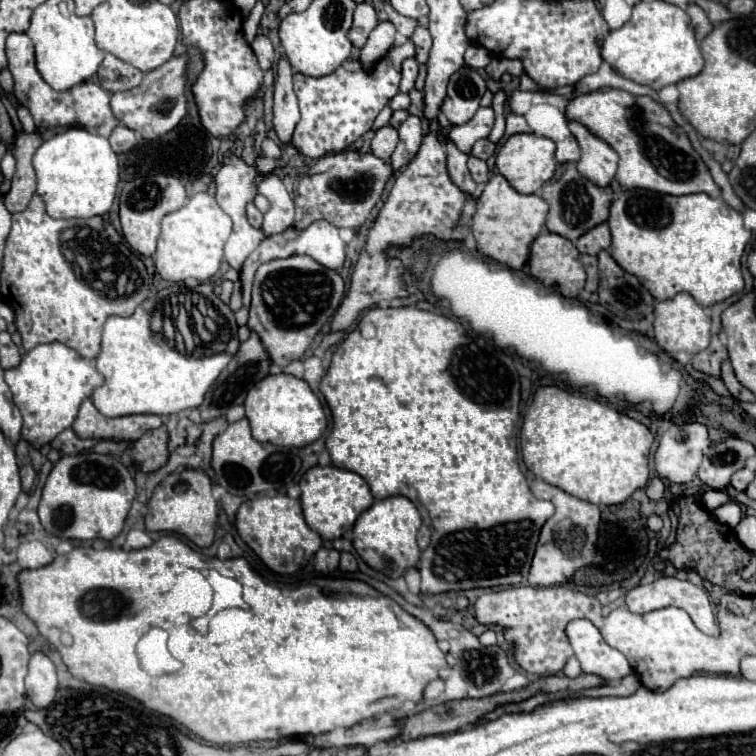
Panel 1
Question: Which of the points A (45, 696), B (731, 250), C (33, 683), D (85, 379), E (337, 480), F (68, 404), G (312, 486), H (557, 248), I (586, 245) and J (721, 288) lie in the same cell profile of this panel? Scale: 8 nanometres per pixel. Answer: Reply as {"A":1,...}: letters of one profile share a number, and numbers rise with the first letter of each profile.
{"A":1,"B":2,"C":1,"D":3,"E":4,"F":3,"G":4,"H":5,"I":6,"J":2}

